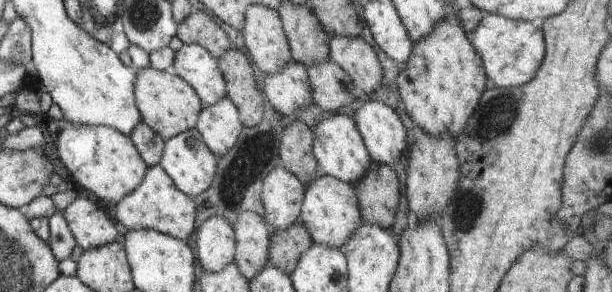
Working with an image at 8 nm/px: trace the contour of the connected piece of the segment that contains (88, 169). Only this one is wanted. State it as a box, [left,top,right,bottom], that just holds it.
[56,125,148,203]

